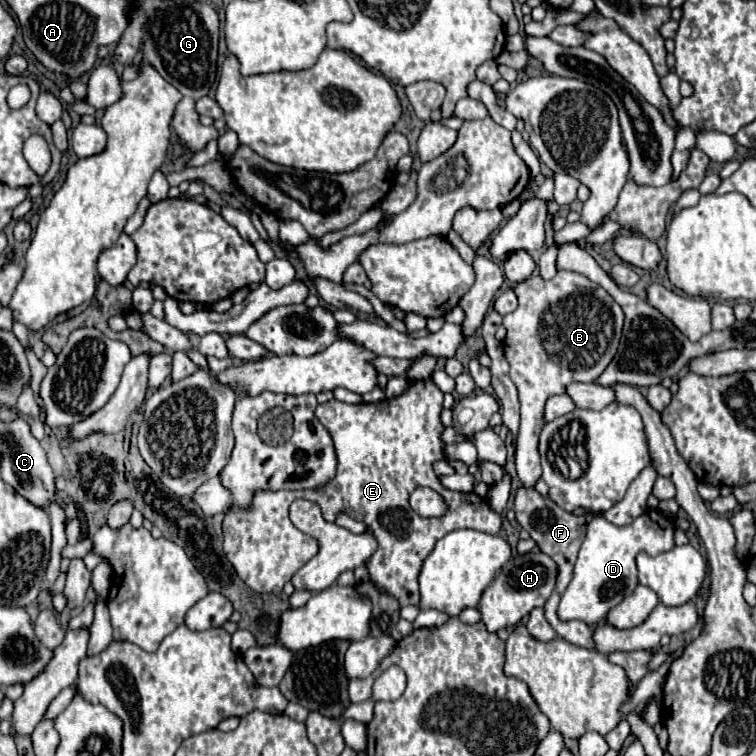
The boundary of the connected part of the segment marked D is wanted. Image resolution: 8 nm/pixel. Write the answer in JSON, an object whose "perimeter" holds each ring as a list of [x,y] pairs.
{"perimeter":[[[647,510],[627,526],[615,526],[607,522],[603,514],[595,514],[587,526],[587,536],[581,544],[573,578],[567,590],[561,594],[557,608],[559,620],[581,620],[589,626],[605,622],[609,610],[637,588],[635,556],[641,550],[647,554],[659,554],[671,550],[673,546],[673,524],[659,510]]]}

